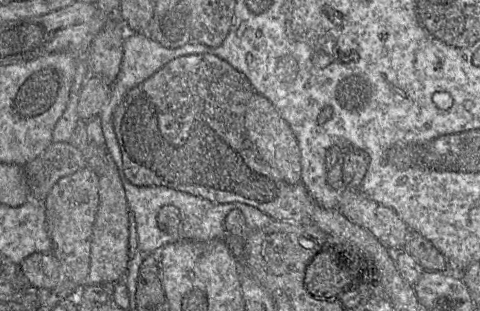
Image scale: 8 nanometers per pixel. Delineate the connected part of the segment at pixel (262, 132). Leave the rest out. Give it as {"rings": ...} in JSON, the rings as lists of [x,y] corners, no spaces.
{"rings":[[[254,93],[247,105],[245,128],[259,155],[282,180],[288,184],[301,181],[301,157],[296,136],[272,103],[259,93]]]}

